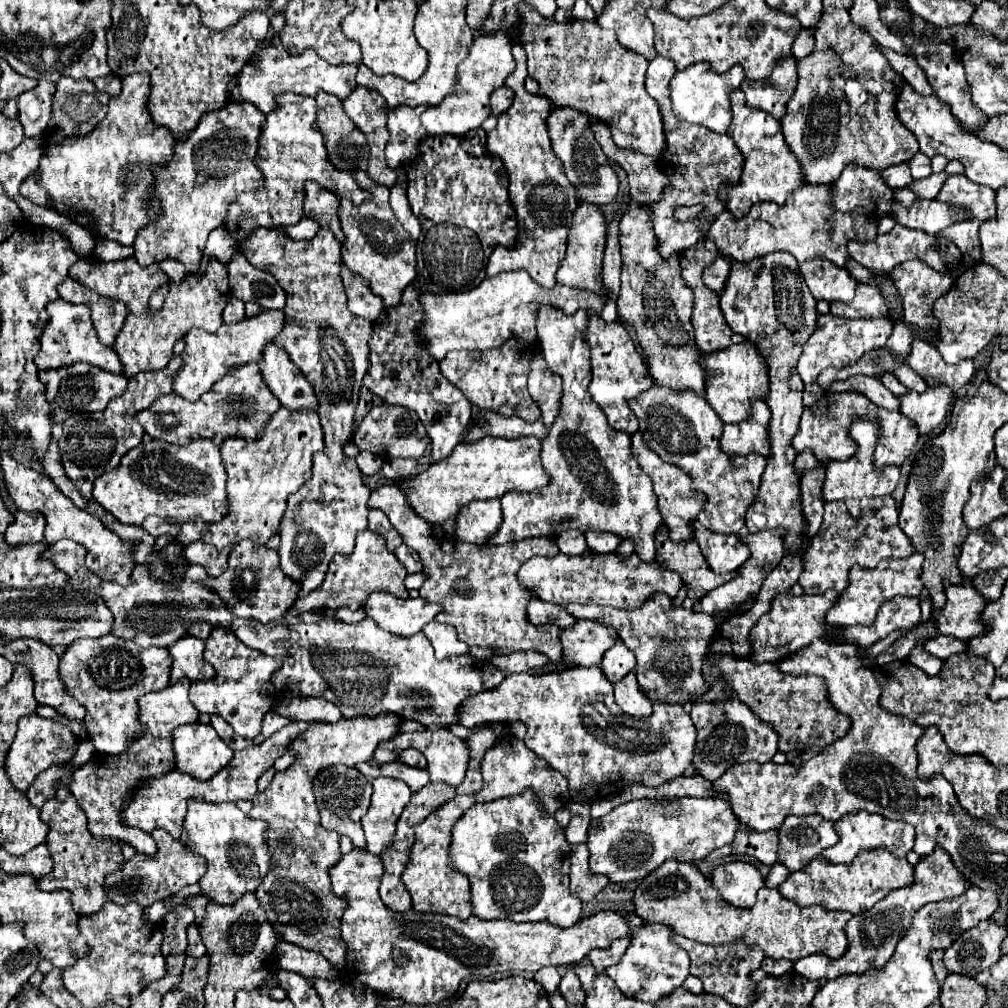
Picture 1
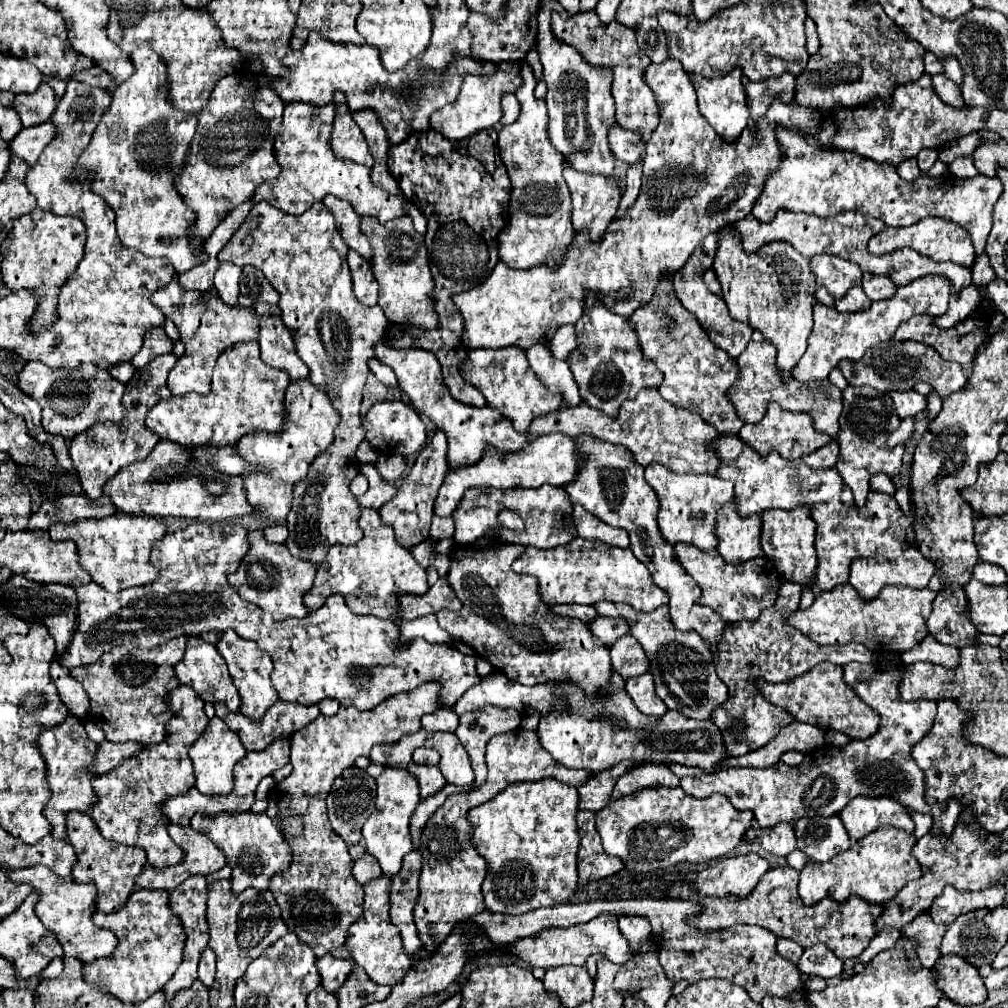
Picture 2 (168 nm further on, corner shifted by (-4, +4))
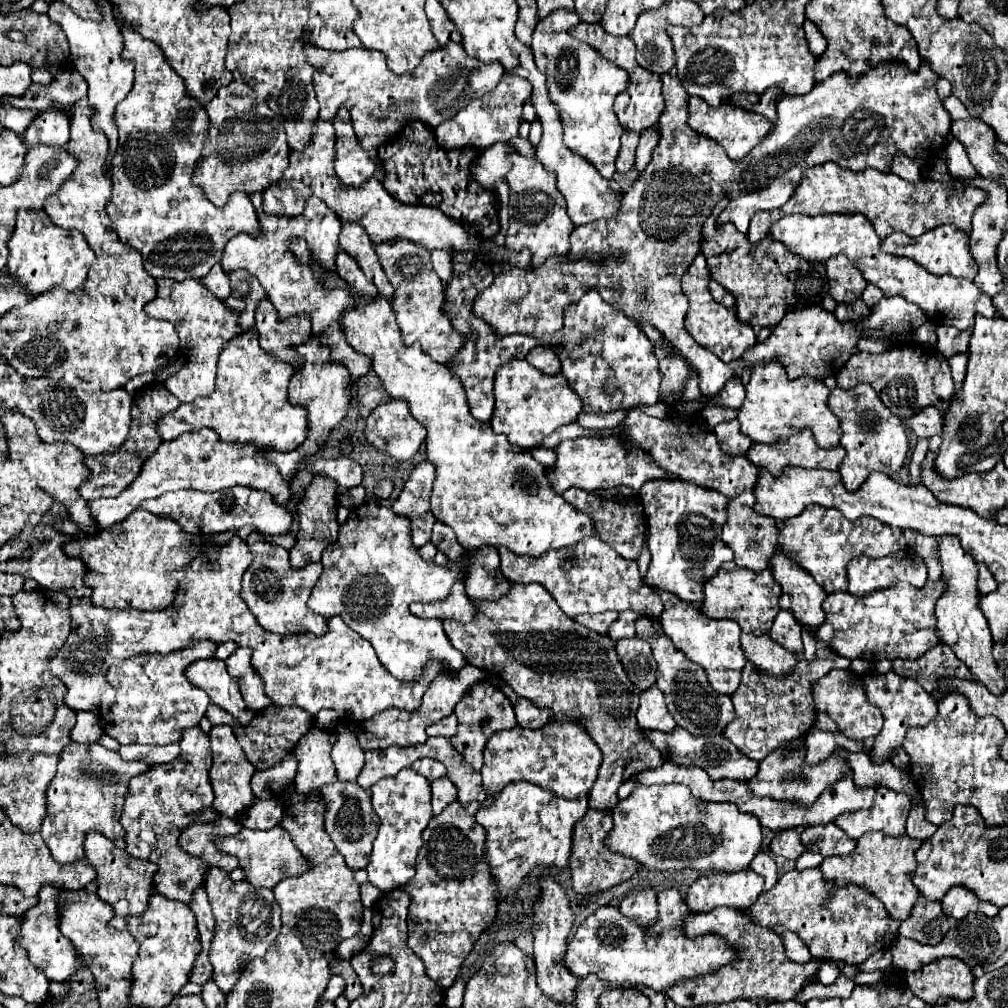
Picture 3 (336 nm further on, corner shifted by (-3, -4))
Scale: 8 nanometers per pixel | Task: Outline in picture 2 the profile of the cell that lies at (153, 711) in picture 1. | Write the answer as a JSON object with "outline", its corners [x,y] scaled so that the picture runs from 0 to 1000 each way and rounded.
{"outline":[[[178,680],[176,684],[172,684],[164,691],[164,699],[172,707],[172,713],[184,715],[186,721],[172,723],[170,719],[166,719],[166,731],[158,739],[148,739],[136,749],[124,753],[112,765],[94,769],[90,773],[90,781],[94,785],[90,811],[94,813],[100,828],[122,838],[140,840],[152,860],[176,858],[182,852],[182,844],[166,828],[168,813],[164,813],[164,809],[158,805],[158,797],[162,797],[170,789],[184,787],[193,779],[186,741],[189,741],[197,733],[207,717],[201,705],[201,693],[188,680]]]}

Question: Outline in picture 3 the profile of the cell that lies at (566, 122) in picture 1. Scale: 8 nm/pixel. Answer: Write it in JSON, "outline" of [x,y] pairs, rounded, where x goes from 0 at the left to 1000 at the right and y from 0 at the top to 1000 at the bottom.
{"outline":[[[550,11],[530,27],[526,47],[530,51],[532,64],[544,76],[546,98],[554,106],[562,146],[583,158],[597,176],[607,176],[611,172],[609,160],[615,150],[615,136],[619,132],[607,104],[613,92],[625,84],[625,76],[607,61],[595,57],[589,47],[565,35],[565,29],[573,23],[577,23],[577,19],[571,11]]]}

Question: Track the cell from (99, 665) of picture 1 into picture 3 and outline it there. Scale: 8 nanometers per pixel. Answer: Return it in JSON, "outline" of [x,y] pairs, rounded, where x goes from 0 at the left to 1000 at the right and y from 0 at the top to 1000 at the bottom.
{"outline":[[[198,636],[183,646],[171,650],[133,650],[119,660],[109,662],[107,676],[115,684],[115,697],[103,711],[103,727],[113,731],[121,739],[169,739],[181,733],[181,725],[198,717],[208,697],[208,691],[190,682],[185,674],[183,664],[196,656],[206,654],[214,648],[216,640],[210,636]]]}

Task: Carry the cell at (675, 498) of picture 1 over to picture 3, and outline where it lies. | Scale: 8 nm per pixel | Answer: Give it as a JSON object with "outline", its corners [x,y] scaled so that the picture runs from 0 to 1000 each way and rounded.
{"outline":[[[675,475],[643,477],[635,485],[635,495],[643,511],[643,547],[647,551],[639,578],[665,586],[683,598],[698,594],[698,578],[710,570],[716,559],[728,553],[726,545],[716,537],[716,523],[720,519],[718,503],[722,495],[706,485]]]}

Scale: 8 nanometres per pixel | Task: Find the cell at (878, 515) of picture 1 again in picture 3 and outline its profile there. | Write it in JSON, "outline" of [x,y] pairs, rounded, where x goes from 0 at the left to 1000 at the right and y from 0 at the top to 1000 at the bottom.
{"outline":[[[802,501],[792,513],[776,517],[774,525],[774,543],[776,547],[800,568],[808,572],[812,580],[819,588],[837,586],[839,584],[839,561],[849,551],[861,551],[861,553],[879,553],[889,549],[895,543],[895,527],[889,523],[881,523],[879,519],[873,519],[871,515],[853,513],[849,517],[841,517],[833,507],[813,503],[813,501]]]}

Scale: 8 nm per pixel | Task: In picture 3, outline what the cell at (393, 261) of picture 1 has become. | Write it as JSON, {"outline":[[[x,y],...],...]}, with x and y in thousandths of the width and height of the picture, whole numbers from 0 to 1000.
{"outline":[[[401,239],[401,241],[381,241],[381,245],[373,245],[373,251],[377,255],[377,261],[385,279],[393,287],[391,297],[387,301],[389,301],[393,318],[399,326],[401,338],[405,342],[415,338],[419,342],[419,348],[425,350],[433,360],[446,362],[450,352],[462,340],[462,336],[448,324],[446,316],[440,313],[442,281],[429,267],[427,249],[421,249],[415,241]]]}

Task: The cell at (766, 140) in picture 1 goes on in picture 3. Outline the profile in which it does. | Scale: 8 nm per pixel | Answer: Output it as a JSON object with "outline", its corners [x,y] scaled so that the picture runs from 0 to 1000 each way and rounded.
{"outline":[[[817,162],[804,166],[796,174],[796,182],[786,193],[786,197],[778,203],[772,205],[770,209],[754,209],[746,215],[744,227],[742,227],[742,237],[744,239],[754,239],[764,233],[766,223],[786,211],[796,211],[796,213],[825,213],[825,211],[855,211],[859,213],[869,231],[877,237],[885,233],[887,229],[897,229],[903,235],[911,235],[917,229],[923,229],[925,225],[944,221],[952,229],[962,231],[964,227],[964,209],[976,201],[976,191],[964,184],[958,184],[950,178],[944,178],[942,182],[935,180],[925,180],[919,178],[913,184],[905,184],[897,178],[893,178],[887,172],[877,172],[869,168],[857,168],[857,170],[841,170],[831,166],[829,162]]]}

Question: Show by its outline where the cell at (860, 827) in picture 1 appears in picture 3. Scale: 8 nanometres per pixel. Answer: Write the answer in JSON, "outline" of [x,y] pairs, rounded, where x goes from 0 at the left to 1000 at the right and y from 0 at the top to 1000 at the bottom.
{"outline":[[[871,779],[867,799],[863,803],[851,803],[827,813],[841,830],[853,832],[859,824],[877,824],[877,828],[893,830],[899,826],[899,813],[903,805],[903,791],[899,787],[885,785]]]}

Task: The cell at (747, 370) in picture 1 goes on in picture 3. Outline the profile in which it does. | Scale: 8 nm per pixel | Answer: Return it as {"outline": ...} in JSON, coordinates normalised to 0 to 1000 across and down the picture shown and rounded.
{"outline":[[[760,360],[754,364],[748,364],[744,380],[740,384],[740,396],[734,404],[732,418],[736,424],[736,430],[742,432],[748,439],[772,439],[776,436],[782,436],[798,426],[804,426],[810,434],[813,443],[829,443],[835,434],[833,420],[829,412],[825,412],[823,404],[819,402],[823,392],[823,386],[817,384],[815,378],[810,376],[782,376],[778,364],[774,360]]]}

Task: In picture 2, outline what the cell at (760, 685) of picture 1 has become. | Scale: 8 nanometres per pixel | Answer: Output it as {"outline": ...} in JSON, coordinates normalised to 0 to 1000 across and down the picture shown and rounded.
{"outline":[[[813,658],[799,670],[777,678],[761,678],[757,674],[751,674],[751,684],[765,699],[771,699],[785,707],[789,715],[807,717],[813,719],[813,723],[828,723],[844,733],[860,733],[872,721],[872,709],[854,697],[850,689],[842,686],[842,682],[838,682],[838,676],[834,674],[834,662],[828,658]]]}

